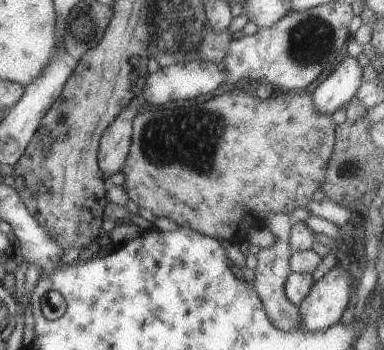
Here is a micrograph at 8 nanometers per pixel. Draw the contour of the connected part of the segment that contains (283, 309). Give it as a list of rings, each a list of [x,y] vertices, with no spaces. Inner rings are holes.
[[[274,213],[274,215],[268,215],[264,218],[263,226],[266,226],[275,238],[272,245],[260,248],[255,256],[257,262],[253,269],[254,278],[252,280],[254,289],[266,312],[267,319],[272,322],[275,328],[283,332],[296,330],[300,323],[298,307],[288,301],[283,288],[286,276],[289,272],[288,260],[292,252],[289,246],[291,222],[291,217],[283,213]]]

